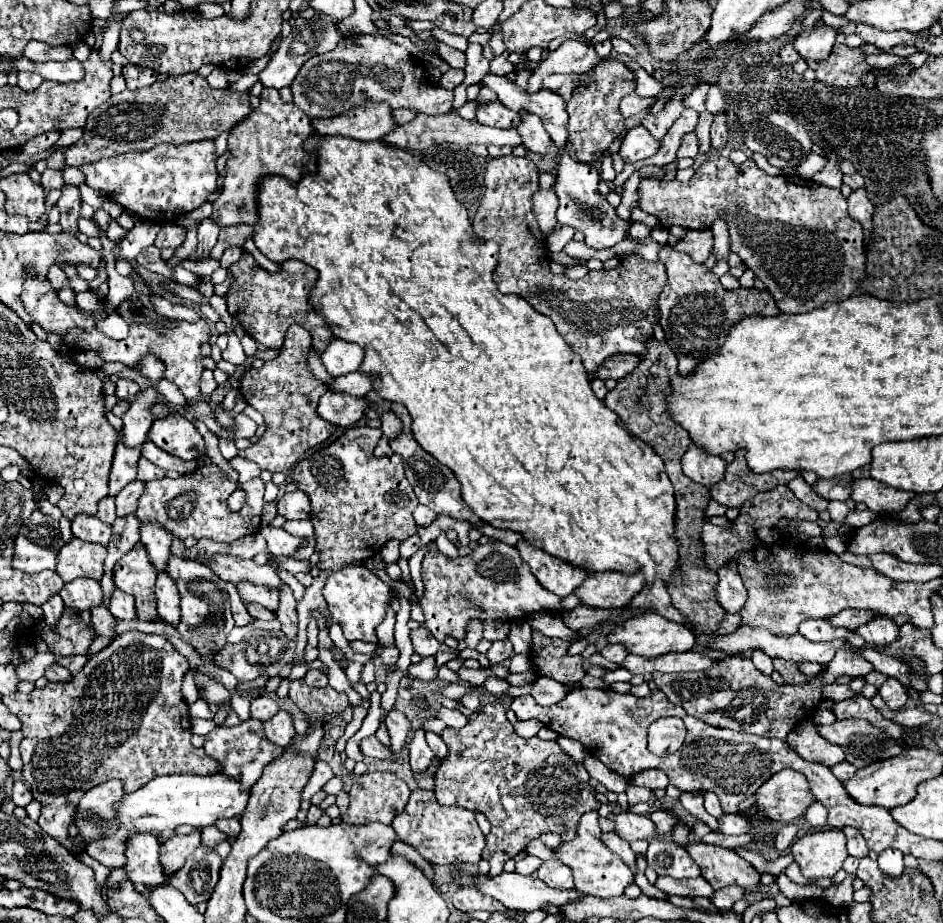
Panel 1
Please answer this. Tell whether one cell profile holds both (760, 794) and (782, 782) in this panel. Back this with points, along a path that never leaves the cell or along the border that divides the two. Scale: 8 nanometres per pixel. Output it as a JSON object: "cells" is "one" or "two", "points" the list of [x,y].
{"cells":"one","points":[[770,786]]}

